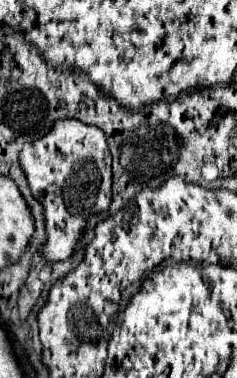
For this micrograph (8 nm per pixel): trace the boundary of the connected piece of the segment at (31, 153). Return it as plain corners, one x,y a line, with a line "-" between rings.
57,119
47,135
41,139
27,143
19,151
19,163
25,173
27,185
33,193
33,197
43,205
45,213
45,227
47,227
47,241
43,243
39,255
45,261
61,261
67,259
73,253
73,247
77,241
81,241
81,231
87,225
87,217
91,213
107,211
111,203
111,153
107,145
107,137
99,127
91,127
81,123
79,119

